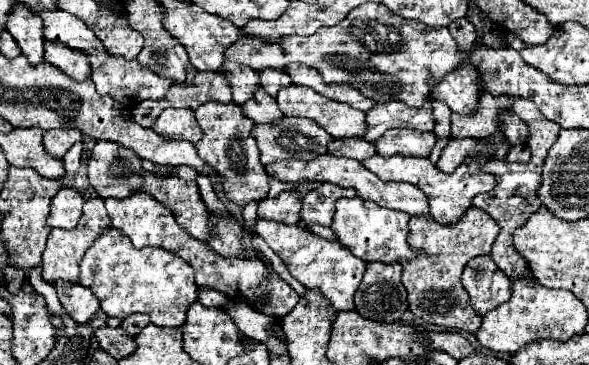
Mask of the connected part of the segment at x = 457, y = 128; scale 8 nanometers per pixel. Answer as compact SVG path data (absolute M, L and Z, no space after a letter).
M483 91L479 99L479 109L473 115L451 115L451 137L453 139L483 139L499 131L499 111L509 111L515 99L511 97L493 97Z

